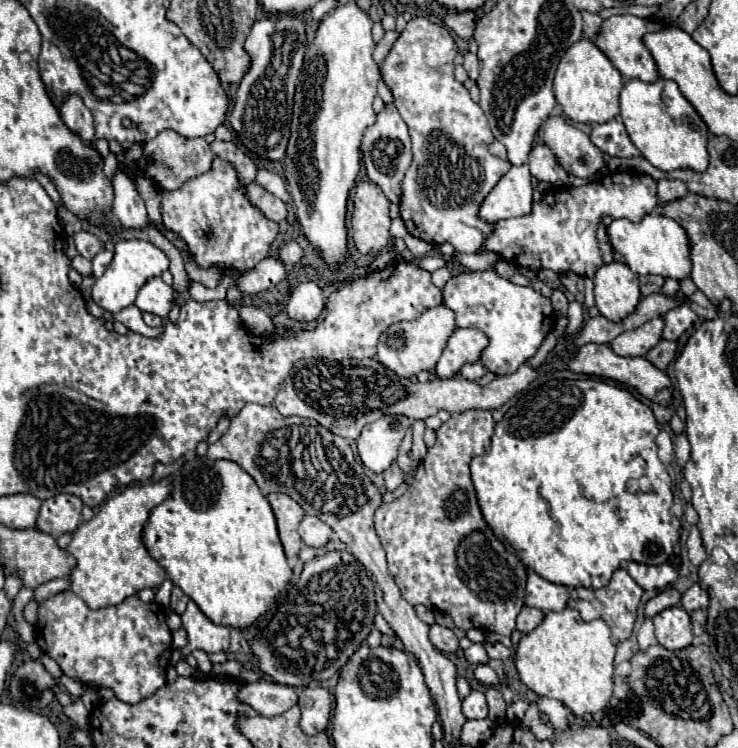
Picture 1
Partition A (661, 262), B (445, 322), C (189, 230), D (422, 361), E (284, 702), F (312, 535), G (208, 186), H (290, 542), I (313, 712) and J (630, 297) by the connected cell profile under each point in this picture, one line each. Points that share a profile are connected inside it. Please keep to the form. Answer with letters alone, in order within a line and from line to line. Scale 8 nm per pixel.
A
B D
C G
E
F
H
I
J

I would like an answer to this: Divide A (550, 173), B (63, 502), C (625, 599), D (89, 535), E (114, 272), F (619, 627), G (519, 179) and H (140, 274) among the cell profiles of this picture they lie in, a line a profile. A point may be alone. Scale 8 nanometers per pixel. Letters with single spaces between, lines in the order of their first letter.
A
B
C F
D
E H
G

